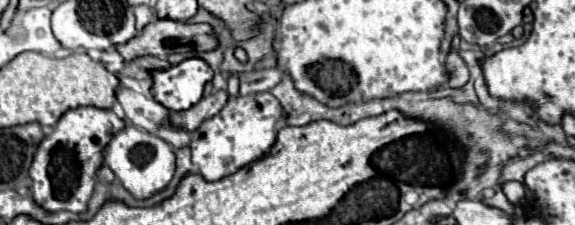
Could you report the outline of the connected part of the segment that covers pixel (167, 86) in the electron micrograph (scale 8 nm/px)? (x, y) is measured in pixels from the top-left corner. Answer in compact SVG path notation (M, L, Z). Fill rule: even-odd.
M187 59L179 65L173 65L167 71L153 71L153 97L163 107L169 107L171 111L187 111L202 98L204 86L211 81L214 71L203 59Z

